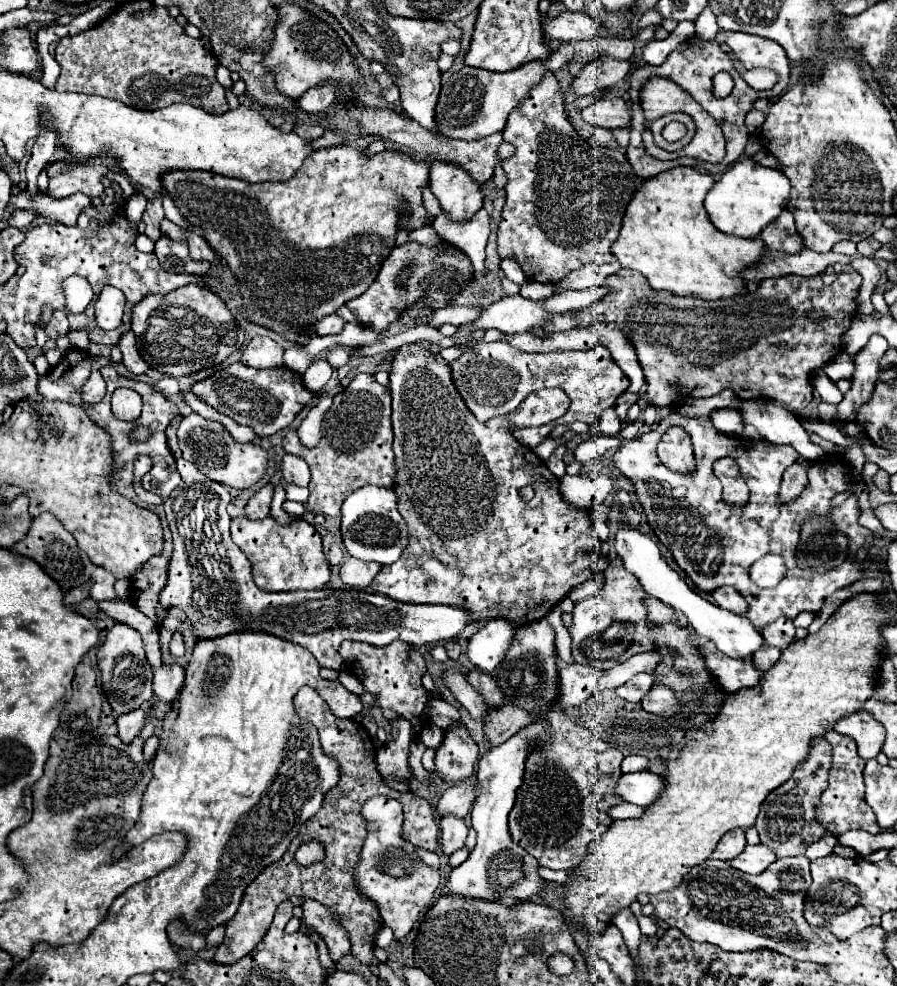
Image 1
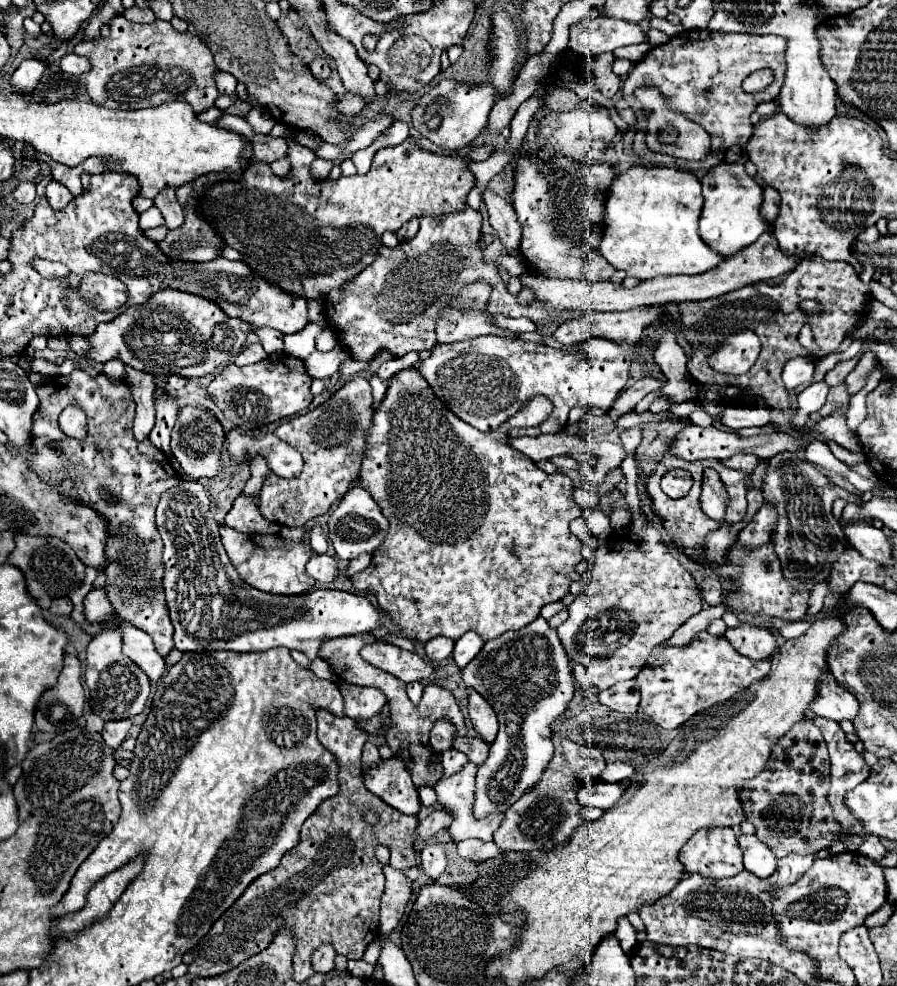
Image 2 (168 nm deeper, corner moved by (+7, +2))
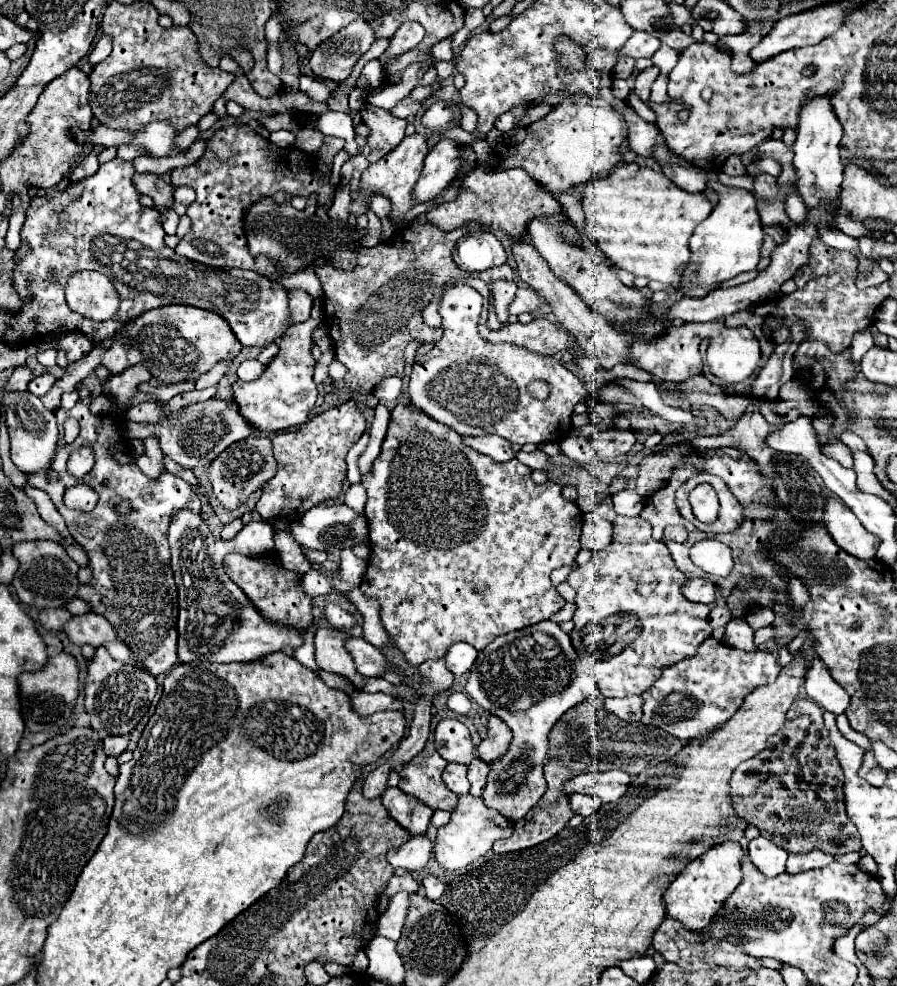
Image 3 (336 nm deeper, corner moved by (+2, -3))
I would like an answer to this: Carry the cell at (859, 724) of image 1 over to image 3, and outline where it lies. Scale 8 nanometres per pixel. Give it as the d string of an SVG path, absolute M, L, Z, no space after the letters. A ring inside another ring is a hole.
M813 658L813 662L809 664L805 690L807 696L813 702L817 702L823 710L829 710L833 714L843 714L847 710L849 704L847 692L829 676L827 666L819 658Z

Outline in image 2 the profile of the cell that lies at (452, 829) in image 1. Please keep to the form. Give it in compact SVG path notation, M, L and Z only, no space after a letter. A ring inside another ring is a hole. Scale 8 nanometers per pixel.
M430 843L424 845L424 849L420 851L420 859L422 859L422 871L436 879L444 869L446 869L446 853L444 853L444 845L446 843Z

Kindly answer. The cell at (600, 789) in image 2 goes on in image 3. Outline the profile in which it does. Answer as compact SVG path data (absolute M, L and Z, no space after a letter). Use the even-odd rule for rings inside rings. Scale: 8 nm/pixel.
M571 794L569 796L569 804L571 804L571 810L575 814L583 816L583 818L591 816L591 812L601 808L601 800L593 798L593 796L587 796L587 794Z

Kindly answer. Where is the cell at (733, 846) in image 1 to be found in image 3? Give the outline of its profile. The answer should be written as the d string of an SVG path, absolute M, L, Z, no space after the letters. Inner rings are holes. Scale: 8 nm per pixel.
M725 842L711 848L701 858L689 862L663 894L667 918L681 922L689 932L703 930L711 922L711 918L719 912L723 900L727 900L727 896L737 888L741 880L741 868L739 868L741 856L743 850L737 842Z

